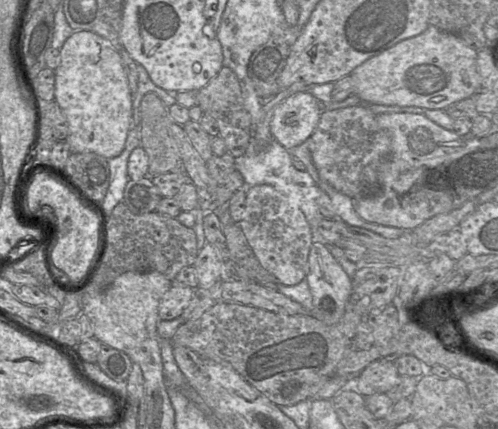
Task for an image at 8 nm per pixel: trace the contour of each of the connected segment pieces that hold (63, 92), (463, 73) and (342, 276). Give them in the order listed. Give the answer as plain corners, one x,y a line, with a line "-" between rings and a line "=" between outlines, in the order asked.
75,31
60,49
61,61
55,72
55,102
69,125
65,142
71,153
92,152
106,159
119,156
124,148
132,119
132,94
120,53
110,41
91,32
=
435,26
402,40
367,59
351,72
356,94
361,100
388,106
415,106
442,109
470,98
482,87
477,50
460,37
=
314,241
310,247
306,278
312,299
311,314
332,325
344,313
352,291
352,280
328,249

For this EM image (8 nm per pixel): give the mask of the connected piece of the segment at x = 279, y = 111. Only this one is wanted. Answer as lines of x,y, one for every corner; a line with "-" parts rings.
310,92
287,97
274,110
270,130
274,140
286,149
301,145
317,127
322,112

